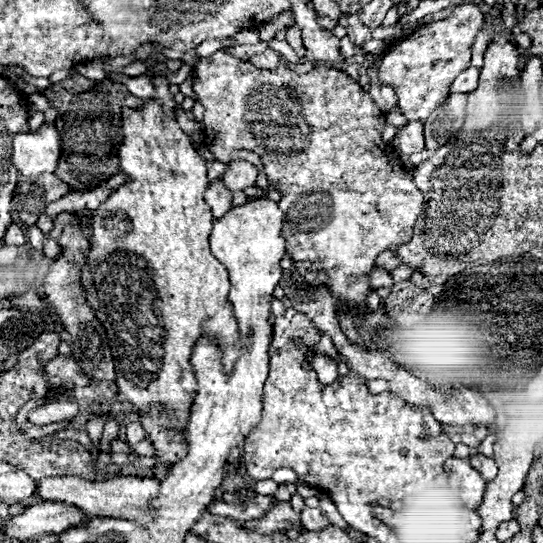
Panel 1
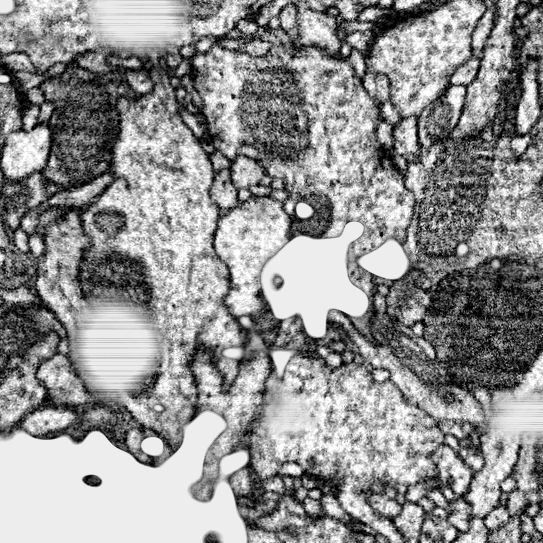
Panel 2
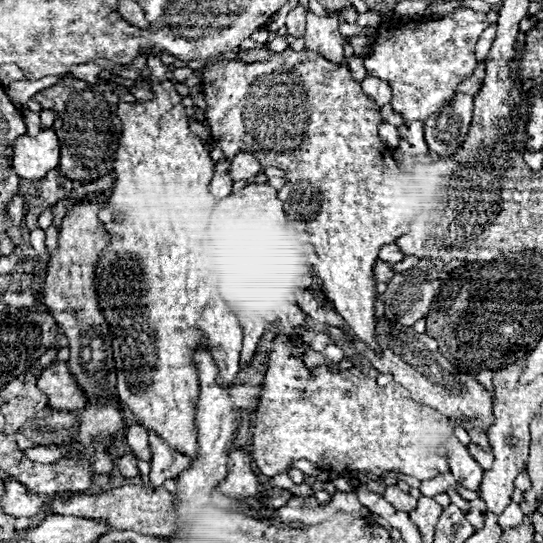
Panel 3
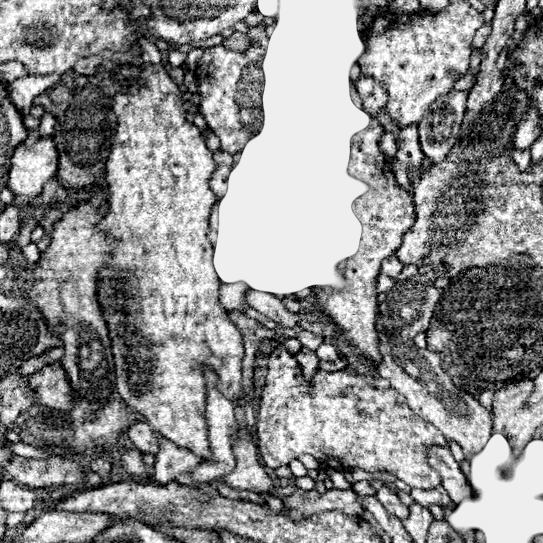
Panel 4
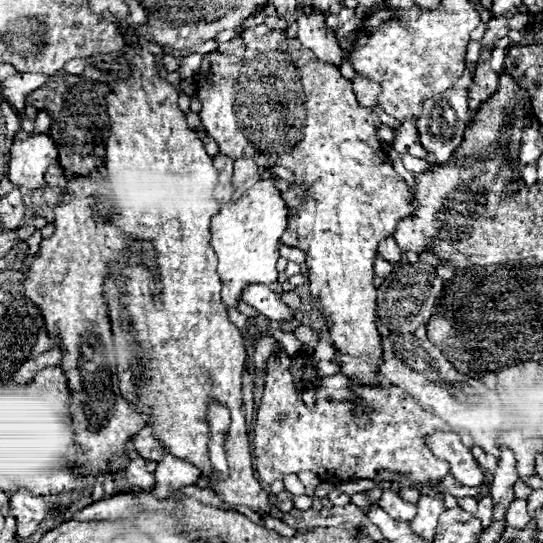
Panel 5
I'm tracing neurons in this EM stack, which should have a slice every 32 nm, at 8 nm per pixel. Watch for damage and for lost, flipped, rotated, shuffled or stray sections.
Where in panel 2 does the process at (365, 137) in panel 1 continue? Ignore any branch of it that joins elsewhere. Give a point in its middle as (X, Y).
(347, 207)

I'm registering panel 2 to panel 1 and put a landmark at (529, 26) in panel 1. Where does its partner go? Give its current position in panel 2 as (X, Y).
(531, 20)

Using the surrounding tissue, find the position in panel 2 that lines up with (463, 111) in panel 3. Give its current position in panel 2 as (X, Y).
(455, 101)

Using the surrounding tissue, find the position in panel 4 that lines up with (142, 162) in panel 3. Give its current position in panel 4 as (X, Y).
(138, 162)

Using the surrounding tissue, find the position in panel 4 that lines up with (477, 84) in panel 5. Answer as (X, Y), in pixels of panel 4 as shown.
(479, 84)

